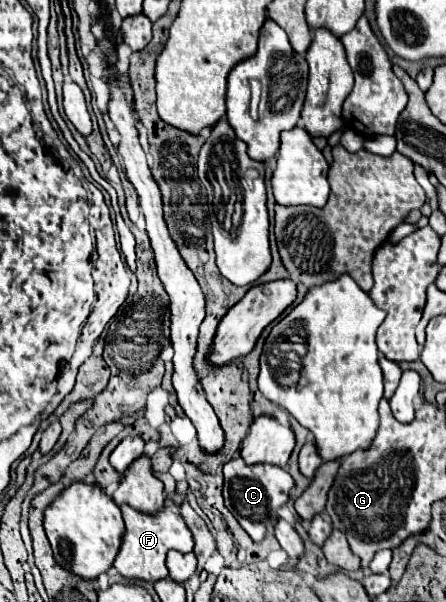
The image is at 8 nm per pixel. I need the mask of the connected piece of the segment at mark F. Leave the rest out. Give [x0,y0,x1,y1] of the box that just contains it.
[115,506,193,582]

